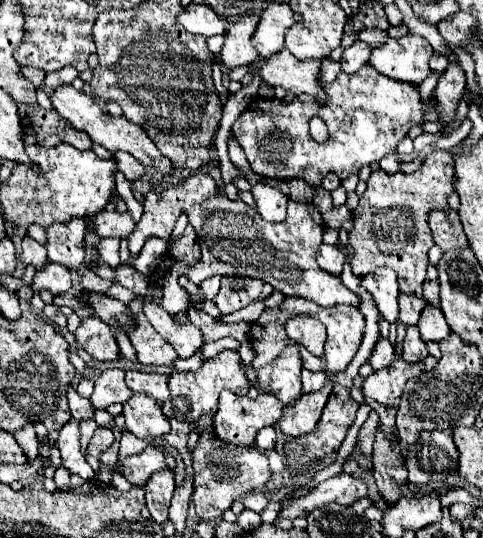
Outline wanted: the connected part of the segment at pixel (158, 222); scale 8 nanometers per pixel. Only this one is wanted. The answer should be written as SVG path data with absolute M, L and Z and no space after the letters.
M194 172L184 184L168 188L162 194L154 192L146 194L144 214L136 224L134 232L128 236L130 260L126 264L134 266L136 256L152 236L168 240L172 236L176 218L182 212L188 214L190 224L196 228L202 246L202 260L200 264L194 265L176 261L166 273L160 305L170 315L185 312L191 305L187 291L178 283L178 276L182 274L194 284L200 284L202 280L214 274L248 276L272 284L274 290L280 290L286 296L300 296L306 300L314 300L318 306L332 306L332 304L360 306L360 298L354 292L350 292L340 278L324 272L316 264L316 248L322 242L326 226L314 204L300 204L290 200L286 220L280 224L272 224L262 220L256 208L244 204L242 200L228 200L224 194L220 194L216 182L204 172Z

